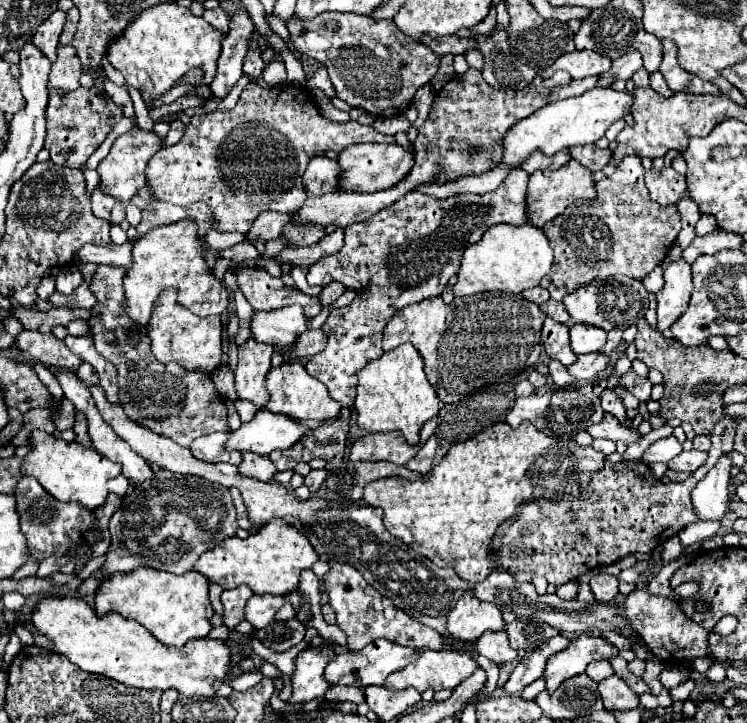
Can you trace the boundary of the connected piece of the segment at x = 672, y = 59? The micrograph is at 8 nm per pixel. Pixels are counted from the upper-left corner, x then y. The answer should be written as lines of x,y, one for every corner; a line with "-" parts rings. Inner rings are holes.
662,40
662,64
660,64
660,74
664,76
666,84
674,92
692,92
692,94
722,94
712,82
704,82
700,78
694,78
692,74
686,74
676,60
676,50
674,42

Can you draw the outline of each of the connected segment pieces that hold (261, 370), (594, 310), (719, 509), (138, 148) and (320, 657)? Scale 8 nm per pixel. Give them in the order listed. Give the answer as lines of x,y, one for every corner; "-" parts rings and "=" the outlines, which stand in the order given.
248,338
238,346
238,366
236,366
236,394
240,400
252,402
256,408
264,408
268,402
266,374
270,370
272,346
254,342
=
612,276
606,280
594,280
586,286
580,286
578,290
566,294
562,304
566,306
574,322
598,326
602,330
626,330
628,326
644,318
644,312
648,310
648,292
640,280
628,276
=
724,454
718,464
694,486
692,504
694,512
702,522
720,520
728,510
728,490
730,482
730,458
=
132,128
124,136
116,138
108,156
96,168
96,172
100,174
98,188
116,200
130,200
146,184
146,178
144,178
146,162
152,158
152,154
156,154
160,150
160,146
162,146
162,142
158,140
158,136
154,132
146,132
140,128
=
328,646
306,648
296,656
296,668
290,676
290,704
306,704
320,698
328,690
328,682
322,678
322,670
326,668
326,662
330,662
330,658
334,658
334,650

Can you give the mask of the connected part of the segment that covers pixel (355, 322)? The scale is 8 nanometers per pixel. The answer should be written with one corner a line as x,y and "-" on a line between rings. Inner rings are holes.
518,168
488,194
458,194
438,200
414,190
368,220
344,228
344,246
336,254
312,264
306,278
310,286
340,282
352,288
356,298
352,304
330,312
322,326
328,342
322,352
308,358
308,374
324,382
336,402
352,408
358,384
356,372
382,356
382,330
394,312
408,304
440,296
460,268
466,242
478,242
488,226
502,222
526,224
526,184
528,174

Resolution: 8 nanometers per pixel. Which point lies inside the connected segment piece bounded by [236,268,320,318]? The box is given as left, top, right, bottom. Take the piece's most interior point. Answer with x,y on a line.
264,292

